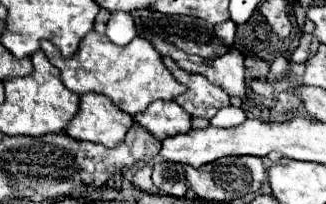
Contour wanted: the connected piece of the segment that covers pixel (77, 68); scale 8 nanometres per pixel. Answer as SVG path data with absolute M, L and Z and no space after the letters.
M91 31L83 37L79 51L71 59L65 59L63 55L59 55L59 49L49 41L41 43L41 49L47 55L47 59L61 71L63 83L73 93L77 95L101 93L109 97L125 113L131 113L131 115L145 111L147 105L157 99L173 101L177 95L187 91L187 87L183 87L183 83L179 83L171 75L171 71L165 67L159 51L155 51L155 47L143 37L135 37L129 45L119 47L111 43L107 35Z

